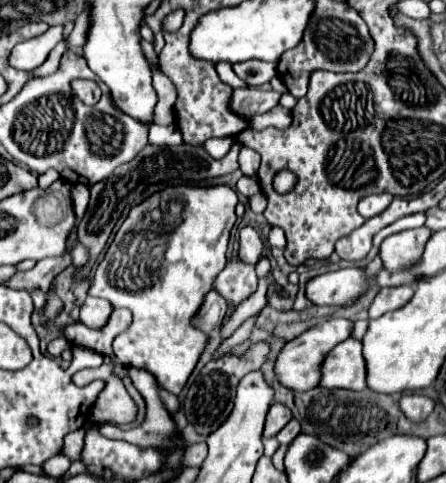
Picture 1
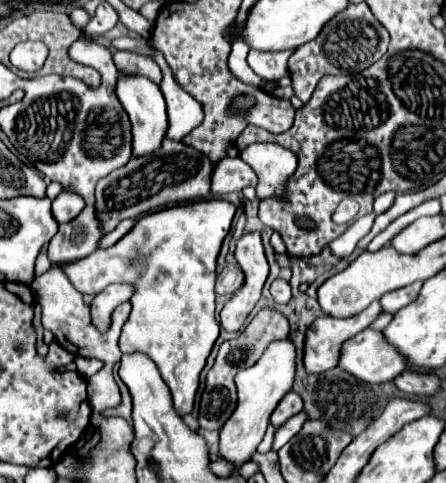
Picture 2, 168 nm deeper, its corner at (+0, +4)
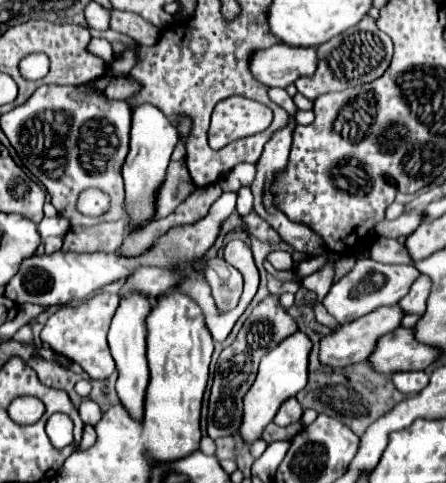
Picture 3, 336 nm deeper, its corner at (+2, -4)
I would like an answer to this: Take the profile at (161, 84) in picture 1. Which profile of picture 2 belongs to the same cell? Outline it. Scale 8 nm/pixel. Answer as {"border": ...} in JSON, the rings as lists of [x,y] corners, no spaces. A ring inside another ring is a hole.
{"border":[[[118,50],[114,54],[114,64],[120,70],[120,74],[126,76],[146,76],[152,82],[160,82],[162,80],[162,72],[158,68],[158,64],[146,56],[128,52],[128,50]]]}

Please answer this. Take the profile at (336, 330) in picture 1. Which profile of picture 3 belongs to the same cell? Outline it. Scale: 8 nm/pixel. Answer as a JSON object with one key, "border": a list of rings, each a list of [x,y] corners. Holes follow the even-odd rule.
{"border":[[[384,306],[384,308],[378,308],[350,324],[342,324],[334,330],[330,330],[326,336],[322,336],[320,340],[320,352],[318,352],[318,358],[324,366],[330,366],[330,368],[346,368],[350,364],[356,364],[356,362],[364,362],[376,340],[386,334],[386,332],[392,332],[394,328],[400,326],[400,318],[404,316],[404,312],[398,308],[398,306]]]}

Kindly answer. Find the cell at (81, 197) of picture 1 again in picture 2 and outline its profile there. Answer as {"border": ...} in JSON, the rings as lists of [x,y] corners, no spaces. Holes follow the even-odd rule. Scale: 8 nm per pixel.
{"border":[[[60,192],[60,196],[52,202],[52,216],[56,222],[70,222],[84,208],[84,200],[80,200],[74,192]]]}

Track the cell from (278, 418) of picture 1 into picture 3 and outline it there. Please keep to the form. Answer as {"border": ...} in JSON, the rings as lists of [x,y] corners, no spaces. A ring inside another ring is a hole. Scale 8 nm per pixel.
{"border":[[[296,398],[286,400],[286,404],[282,404],[282,408],[278,410],[278,414],[274,416],[274,424],[278,426],[290,426],[294,422],[298,422],[302,416],[302,406],[298,404]]]}

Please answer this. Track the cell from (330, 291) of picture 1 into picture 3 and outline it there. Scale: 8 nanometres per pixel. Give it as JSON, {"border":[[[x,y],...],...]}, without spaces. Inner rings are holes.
{"border":[[[358,258],[354,268],[328,290],[322,304],[328,310],[328,314],[332,314],[338,320],[338,324],[348,324],[372,312],[374,308],[396,304],[402,296],[406,296],[406,292],[410,292],[410,286],[418,276],[420,272],[414,264],[380,264],[372,258]]]}

